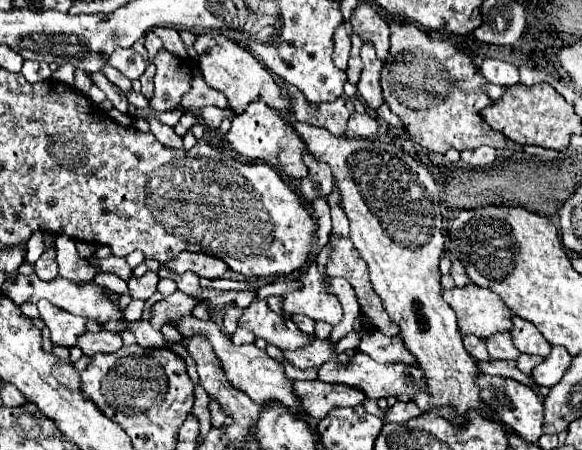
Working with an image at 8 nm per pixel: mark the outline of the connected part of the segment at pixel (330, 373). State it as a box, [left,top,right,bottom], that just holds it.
[318,351,426,399]

